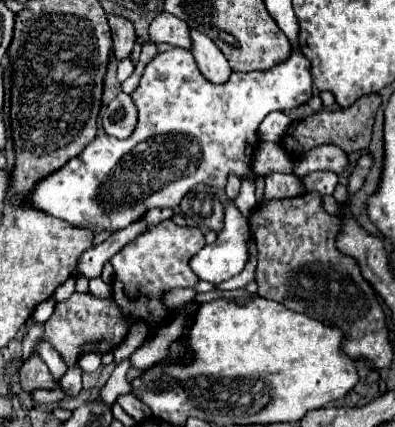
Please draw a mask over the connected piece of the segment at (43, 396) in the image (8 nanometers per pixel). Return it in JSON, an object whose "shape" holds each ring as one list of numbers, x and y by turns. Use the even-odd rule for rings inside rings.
{"shape":[[58,387,58,389,54,389,54,391,34,391,34,399,36,399,36,403,56,403,56,401,60,401,64,397,64,393,62,393,62,389]]}

